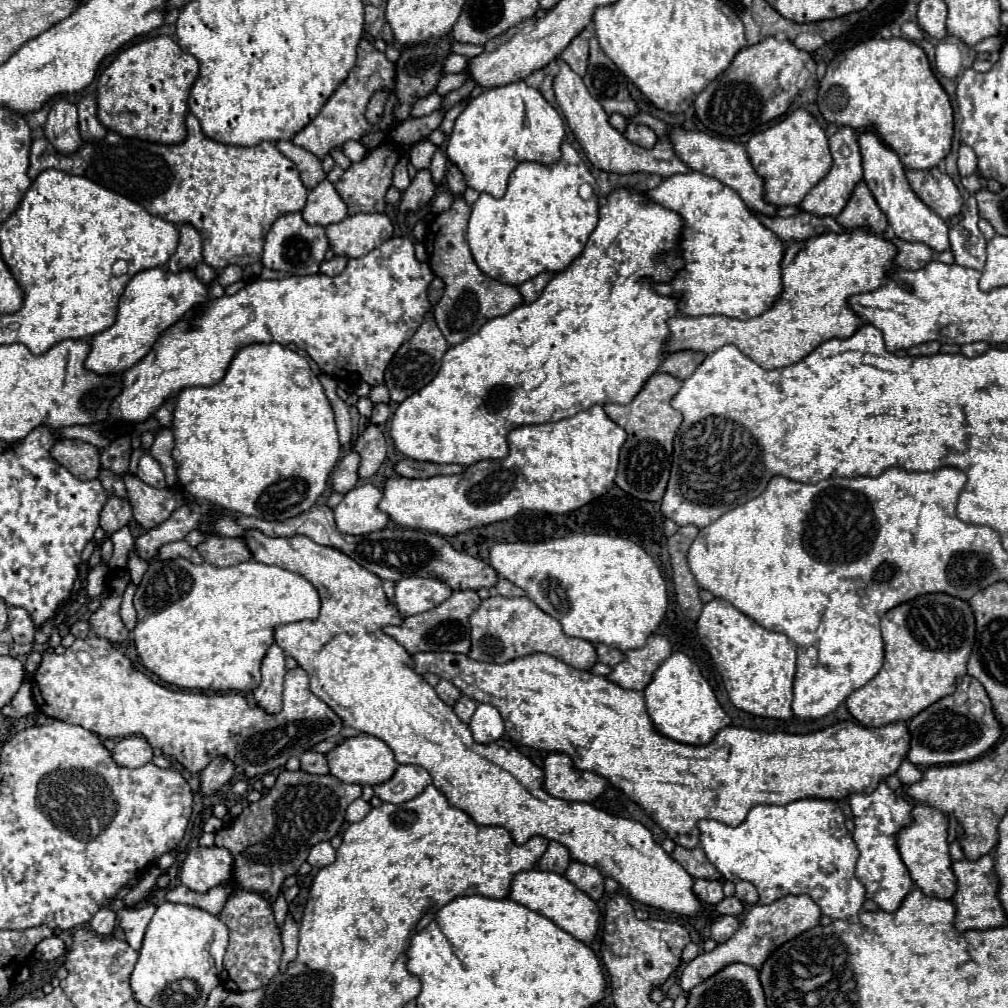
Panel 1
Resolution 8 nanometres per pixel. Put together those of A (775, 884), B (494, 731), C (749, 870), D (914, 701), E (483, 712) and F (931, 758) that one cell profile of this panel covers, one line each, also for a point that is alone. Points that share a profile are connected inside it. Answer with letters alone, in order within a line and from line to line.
A C
B E
D
F

